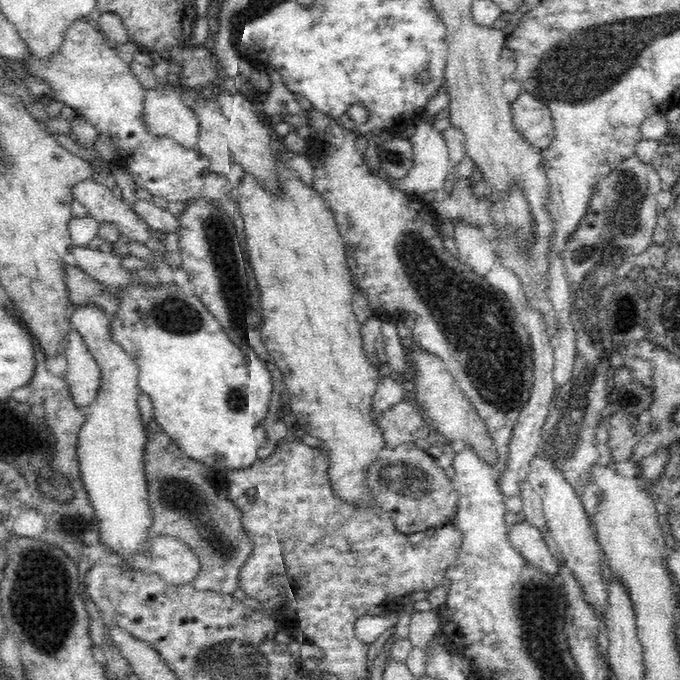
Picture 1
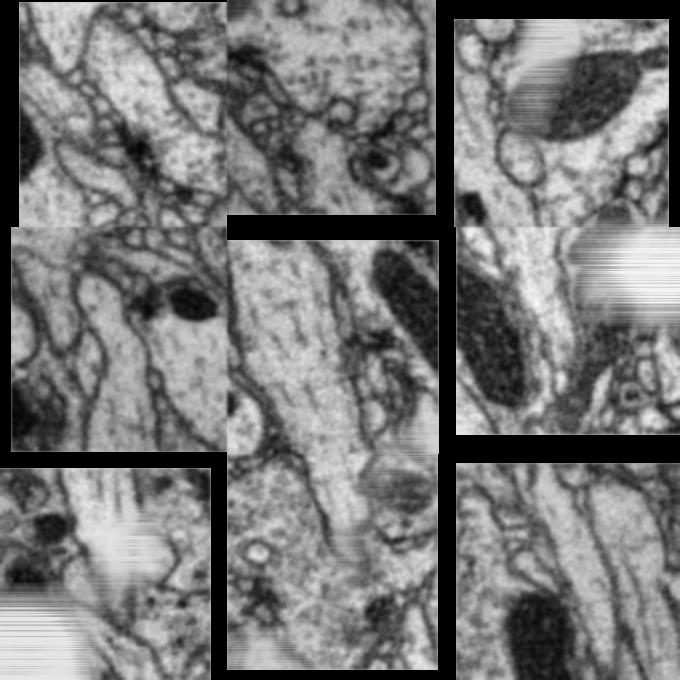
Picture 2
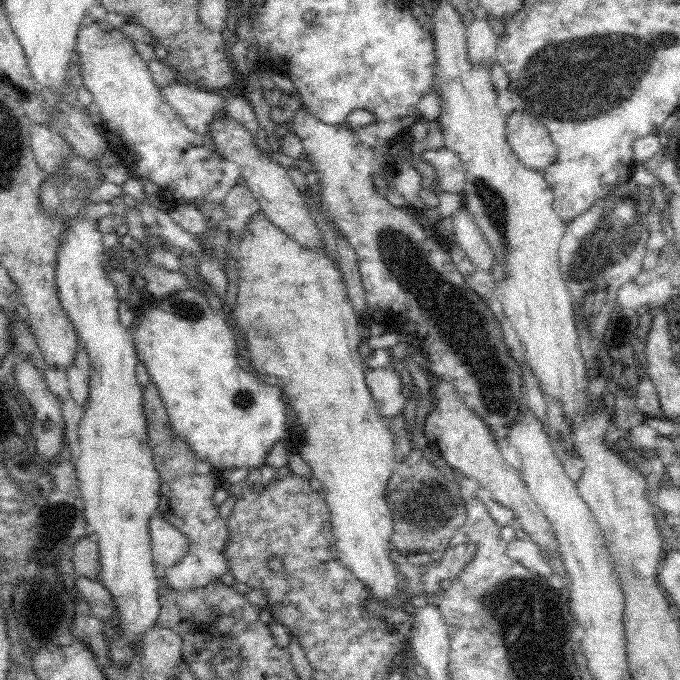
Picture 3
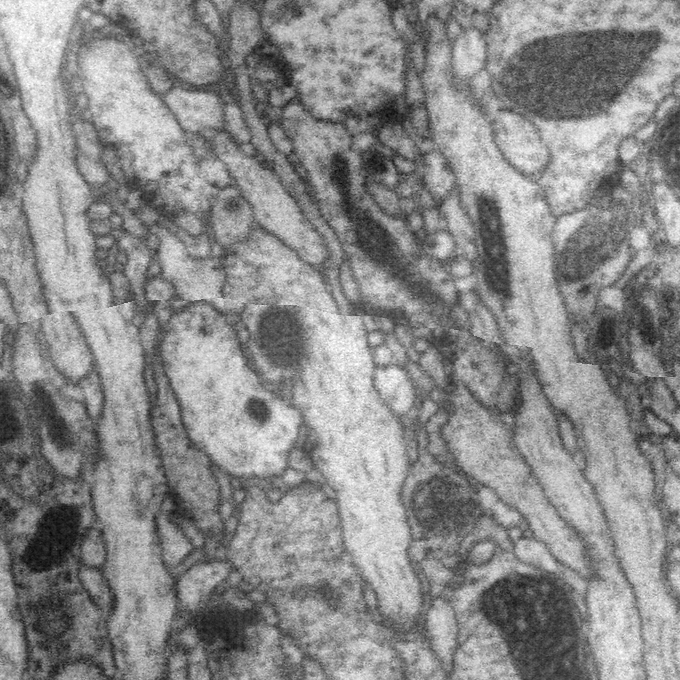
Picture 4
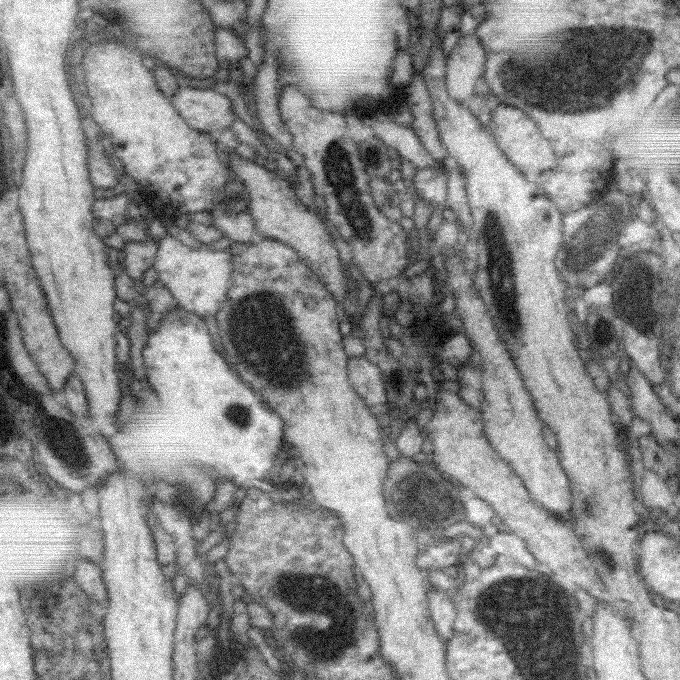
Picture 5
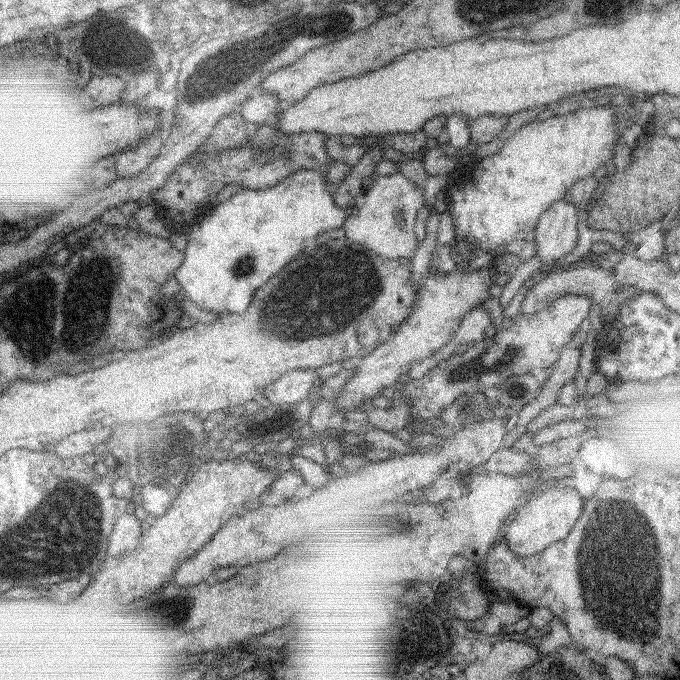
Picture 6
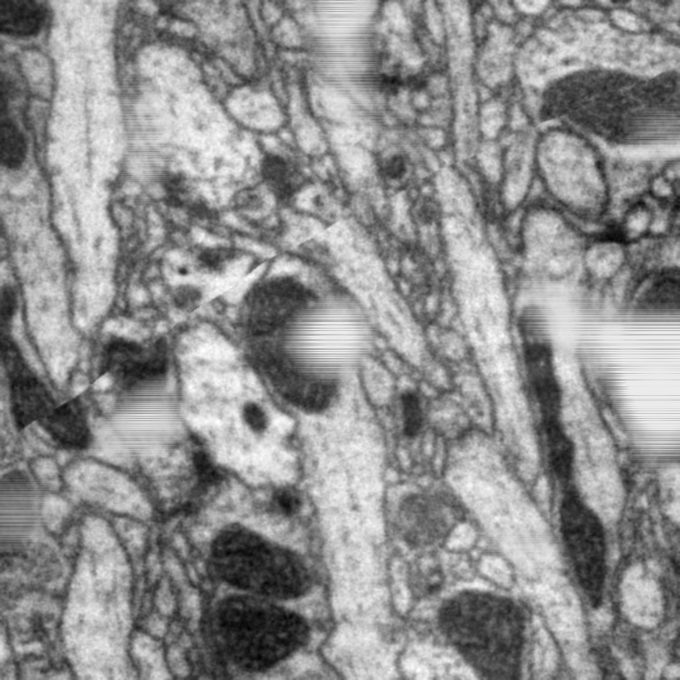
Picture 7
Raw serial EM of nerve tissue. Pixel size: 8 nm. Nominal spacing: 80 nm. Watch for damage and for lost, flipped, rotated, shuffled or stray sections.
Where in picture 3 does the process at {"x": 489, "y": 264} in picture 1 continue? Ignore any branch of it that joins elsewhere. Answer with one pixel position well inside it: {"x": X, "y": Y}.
{"x": 473, "y": 243}

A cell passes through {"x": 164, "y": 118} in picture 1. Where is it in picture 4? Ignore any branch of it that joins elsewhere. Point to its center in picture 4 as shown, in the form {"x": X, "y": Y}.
{"x": 200, "y": 111}

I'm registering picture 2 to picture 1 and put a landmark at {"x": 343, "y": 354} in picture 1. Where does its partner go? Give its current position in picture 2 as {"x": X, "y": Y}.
{"x": 329, "y": 384}

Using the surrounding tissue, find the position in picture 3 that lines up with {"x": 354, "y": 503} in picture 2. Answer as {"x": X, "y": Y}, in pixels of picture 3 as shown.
{"x": 370, "y": 513}

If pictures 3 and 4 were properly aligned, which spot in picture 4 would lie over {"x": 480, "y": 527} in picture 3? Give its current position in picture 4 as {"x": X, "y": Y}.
{"x": 491, "y": 528}

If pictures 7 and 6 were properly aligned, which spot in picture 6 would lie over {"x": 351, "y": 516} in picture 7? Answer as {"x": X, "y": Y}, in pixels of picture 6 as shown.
{"x": 155, "y": 381}

